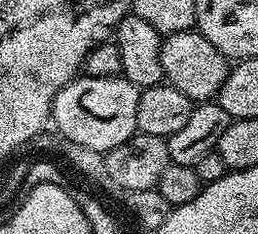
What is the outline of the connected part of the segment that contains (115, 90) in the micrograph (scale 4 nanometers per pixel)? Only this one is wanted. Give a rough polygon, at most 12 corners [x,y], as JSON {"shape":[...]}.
{"shape":[[79,74],[54,98],[63,140],[108,152],[138,131],[139,88]]}

